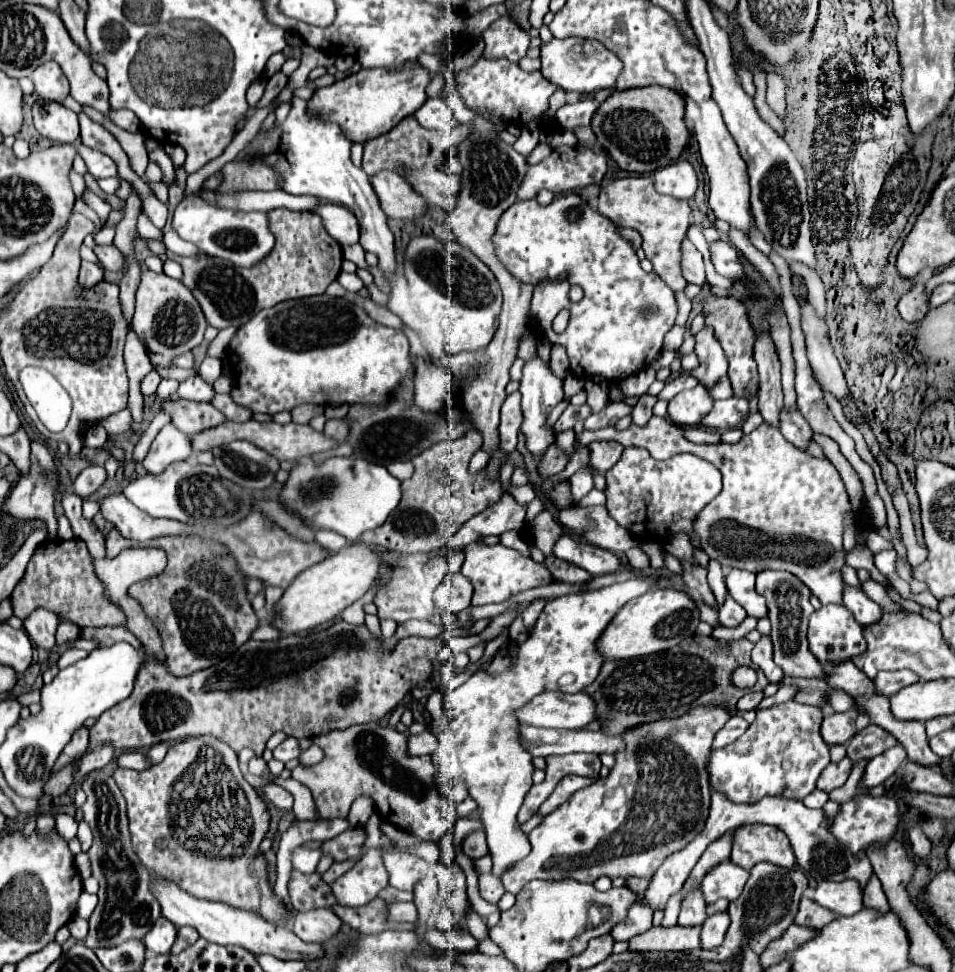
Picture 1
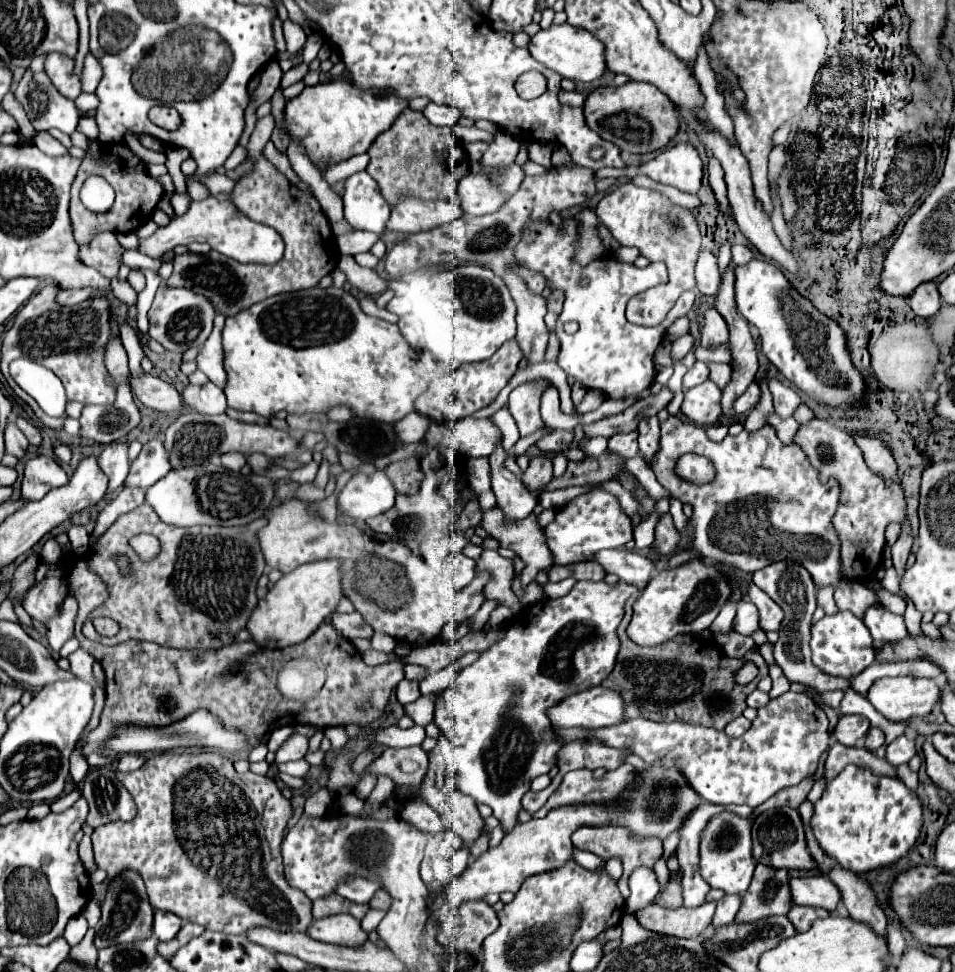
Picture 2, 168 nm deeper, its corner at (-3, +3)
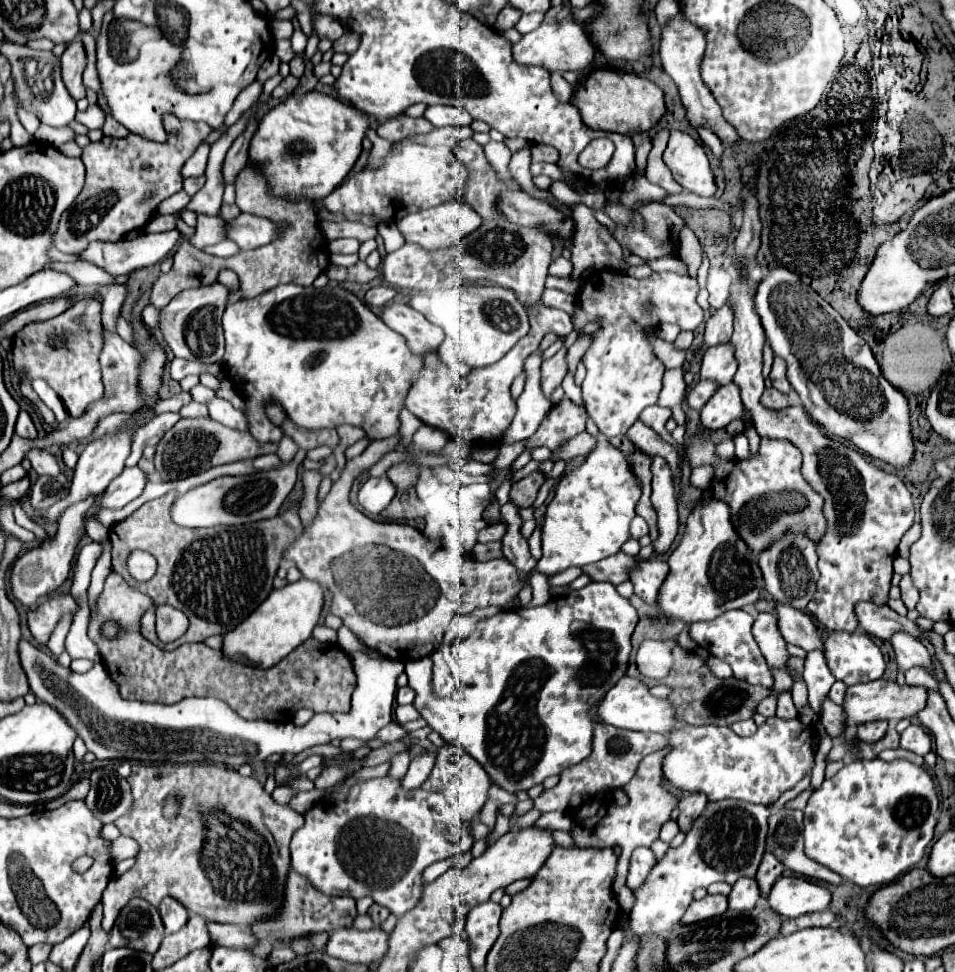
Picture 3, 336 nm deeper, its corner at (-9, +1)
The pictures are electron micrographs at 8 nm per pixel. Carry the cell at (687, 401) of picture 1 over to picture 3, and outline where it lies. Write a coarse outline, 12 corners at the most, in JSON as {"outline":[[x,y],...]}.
{"outline":[[737,384],[721,386],[701,410],[709,430],[725,428],[743,416]]}

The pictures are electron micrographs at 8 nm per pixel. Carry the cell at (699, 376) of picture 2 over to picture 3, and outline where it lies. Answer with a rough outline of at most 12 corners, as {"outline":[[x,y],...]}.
{"outline":[[729,344],[711,346],[701,358],[701,378],[729,384],[737,360]]}

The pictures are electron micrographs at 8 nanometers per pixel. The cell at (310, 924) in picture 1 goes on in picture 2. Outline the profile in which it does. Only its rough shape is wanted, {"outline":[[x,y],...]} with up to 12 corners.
{"outline":[[349,914],[313,920],[307,934],[341,946],[359,946],[367,934]]}

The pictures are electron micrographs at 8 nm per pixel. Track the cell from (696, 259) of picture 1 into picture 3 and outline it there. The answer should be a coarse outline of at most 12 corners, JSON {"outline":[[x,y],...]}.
{"outline":[[713,266],[707,278],[709,304],[719,310],[727,304],[731,274]]}

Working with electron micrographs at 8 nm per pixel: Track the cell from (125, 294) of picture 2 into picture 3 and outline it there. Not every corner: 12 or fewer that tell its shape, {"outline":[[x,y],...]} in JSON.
{"outline":[[150,304],[142,312],[143,321],[155,331],[161,344],[158,332],[159,311]]}

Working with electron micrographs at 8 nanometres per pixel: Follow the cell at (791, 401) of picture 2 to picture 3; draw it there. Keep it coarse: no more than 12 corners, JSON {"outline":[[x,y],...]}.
{"outline":[[775,356],[771,374],[773,386],[781,392],[789,392],[787,364]]}

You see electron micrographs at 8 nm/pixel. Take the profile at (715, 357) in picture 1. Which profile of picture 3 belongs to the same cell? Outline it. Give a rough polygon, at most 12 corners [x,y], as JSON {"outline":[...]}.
{"outline":[[719,308],[705,328],[705,344],[727,344],[733,332],[733,312]]}

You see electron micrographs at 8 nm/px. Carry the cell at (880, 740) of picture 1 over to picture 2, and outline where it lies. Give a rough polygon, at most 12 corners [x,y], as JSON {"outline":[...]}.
{"outline":[[871,728],[865,736],[865,748],[877,750],[883,746],[883,732]]}

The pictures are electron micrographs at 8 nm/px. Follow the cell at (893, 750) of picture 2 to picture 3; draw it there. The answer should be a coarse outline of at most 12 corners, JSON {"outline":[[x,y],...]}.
{"outline":[[917,724],[901,732],[901,748],[925,756],[931,736]]}

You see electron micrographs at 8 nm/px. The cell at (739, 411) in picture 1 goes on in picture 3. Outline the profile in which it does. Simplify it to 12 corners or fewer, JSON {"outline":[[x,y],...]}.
{"outline":[[767,388],[761,398],[765,408],[787,408],[791,406],[789,394],[777,388]]}

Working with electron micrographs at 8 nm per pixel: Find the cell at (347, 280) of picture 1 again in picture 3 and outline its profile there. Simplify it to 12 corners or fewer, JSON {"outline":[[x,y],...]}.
{"outline":[[387,284],[373,286],[365,294],[369,306],[381,308],[397,290]]}

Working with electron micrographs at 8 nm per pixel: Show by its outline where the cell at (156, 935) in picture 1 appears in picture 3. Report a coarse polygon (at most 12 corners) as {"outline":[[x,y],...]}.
{"outline":[[161,900],[159,912],[167,934],[177,932],[189,918],[179,900]]}

